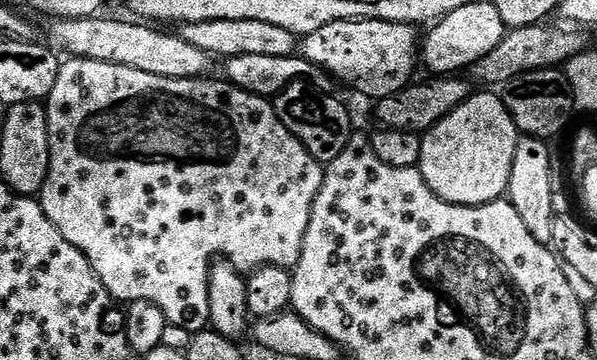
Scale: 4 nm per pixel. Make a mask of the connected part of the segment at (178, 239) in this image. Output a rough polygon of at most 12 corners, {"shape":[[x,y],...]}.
{"shape":[[70,58],[40,203],[114,301],[210,322],[322,185],[267,97]]}

